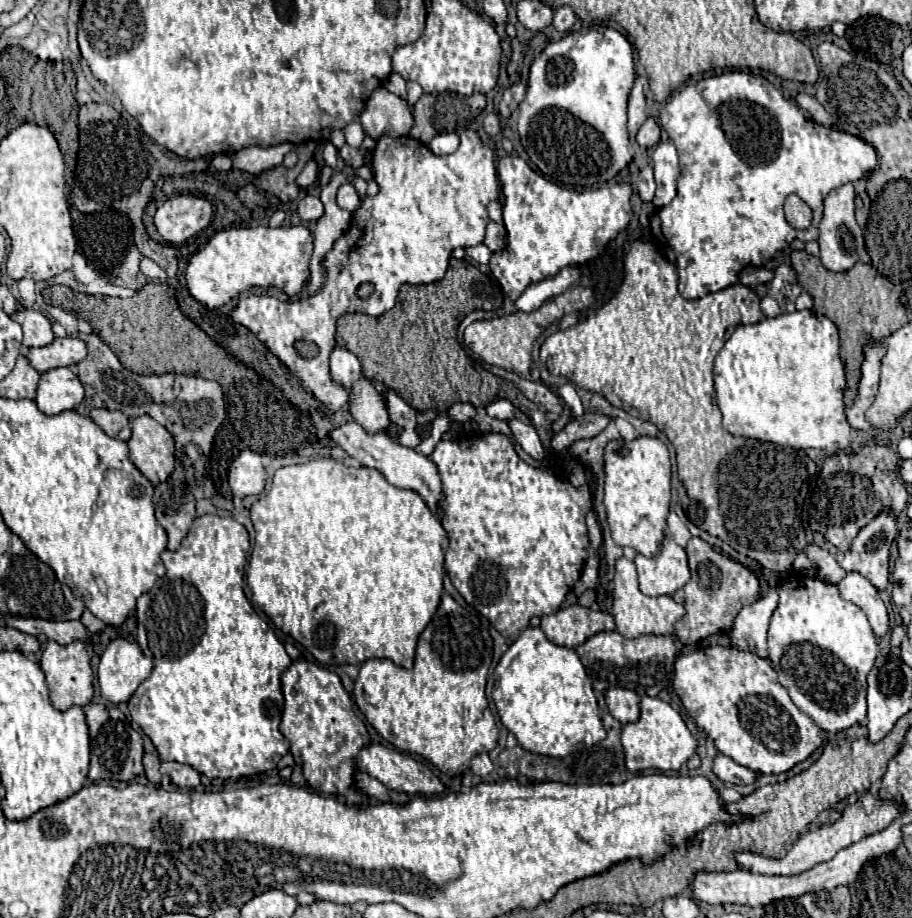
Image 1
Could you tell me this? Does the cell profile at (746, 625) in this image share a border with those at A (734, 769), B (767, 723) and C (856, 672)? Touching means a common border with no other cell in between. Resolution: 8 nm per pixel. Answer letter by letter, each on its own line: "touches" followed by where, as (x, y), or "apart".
A: apart
B: touches (750, 651)
C: touches (769, 622)

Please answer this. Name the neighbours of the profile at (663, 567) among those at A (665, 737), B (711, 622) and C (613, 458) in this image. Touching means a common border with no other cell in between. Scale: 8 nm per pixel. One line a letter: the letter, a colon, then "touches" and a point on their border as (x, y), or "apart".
A: apart
B: touches (689, 571)
C: touches (654, 555)

